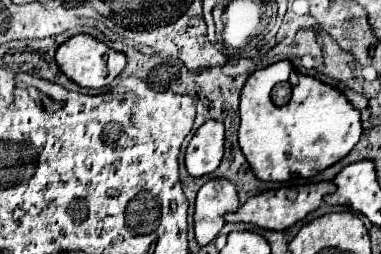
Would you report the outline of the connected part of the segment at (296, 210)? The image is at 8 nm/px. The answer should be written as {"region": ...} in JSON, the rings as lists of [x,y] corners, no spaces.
{"region":[[[322,181],[322,183],[312,183],[312,185],[304,185],[298,189],[298,197],[294,201],[290,201],[282,189],[272,189],[272,191],[264,191],[262,195],[254,197],[254,199],[248,199],[238,211],[234,213],[228,213],[226,215],[226,221],[228,223],[252,223],[256,227],[262,227],[262,229],[272,229],[272,231],[282,231],[282,229],[288,229],[292,227],[294,223],[298,223],[300,219],[304,219],[308,213],[312,213],[314,209],[320,207],[322,203],[322,197],[326,193],[334,193],[334,185],[332,181]]]}

